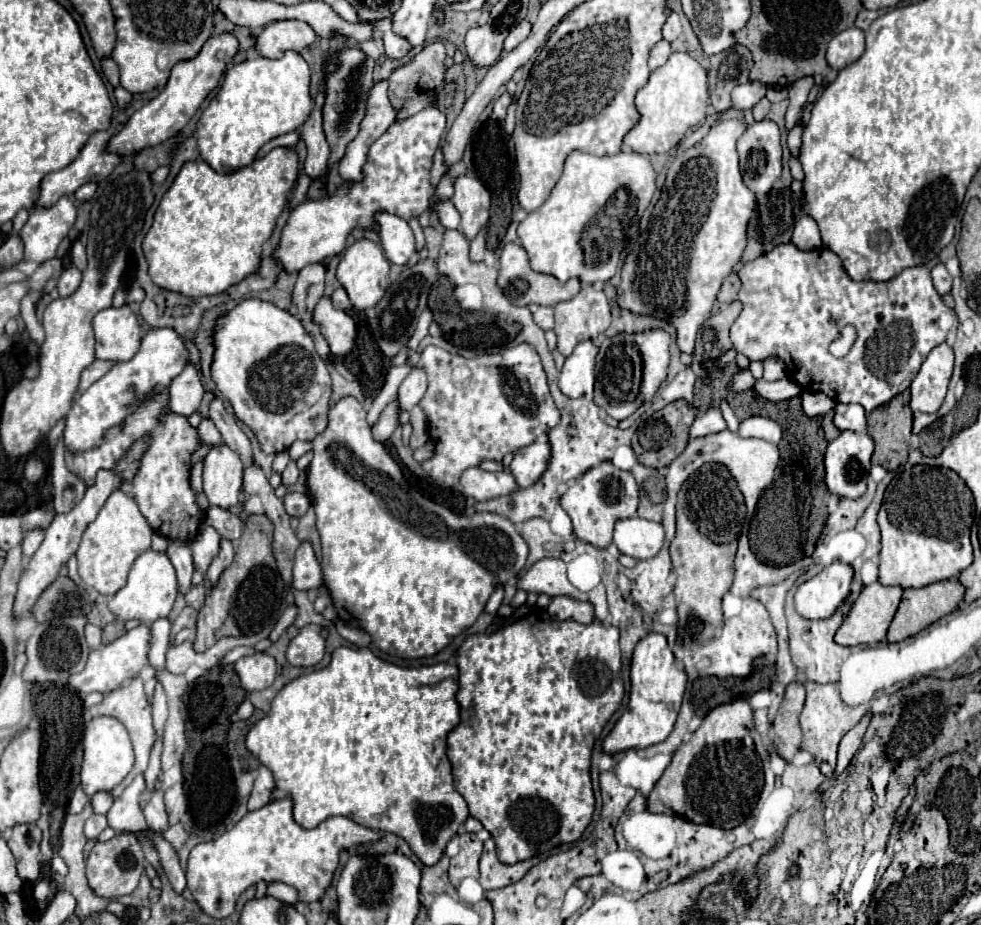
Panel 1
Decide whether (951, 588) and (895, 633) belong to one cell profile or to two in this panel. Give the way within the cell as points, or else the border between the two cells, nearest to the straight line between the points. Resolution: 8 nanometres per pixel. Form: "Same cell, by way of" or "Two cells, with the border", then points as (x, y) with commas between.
Same cell, by way of (927, 612)

